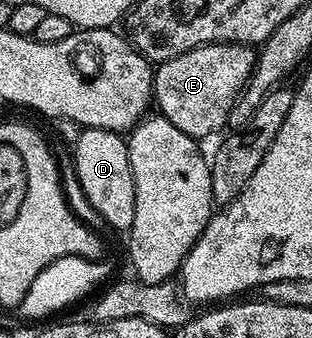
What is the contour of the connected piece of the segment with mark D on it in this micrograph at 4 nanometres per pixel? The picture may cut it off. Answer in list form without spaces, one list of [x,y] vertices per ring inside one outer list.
[[[83,128],[80,138],[72,145],[74,163],[72,169],[77,176],[88,202],[95,207],[106,223],[106,228],[129,233],[132,218],[136,218],[136,190],[132,178],[132,166],[128,158],[126,140],[119,133],[103,128]]]

